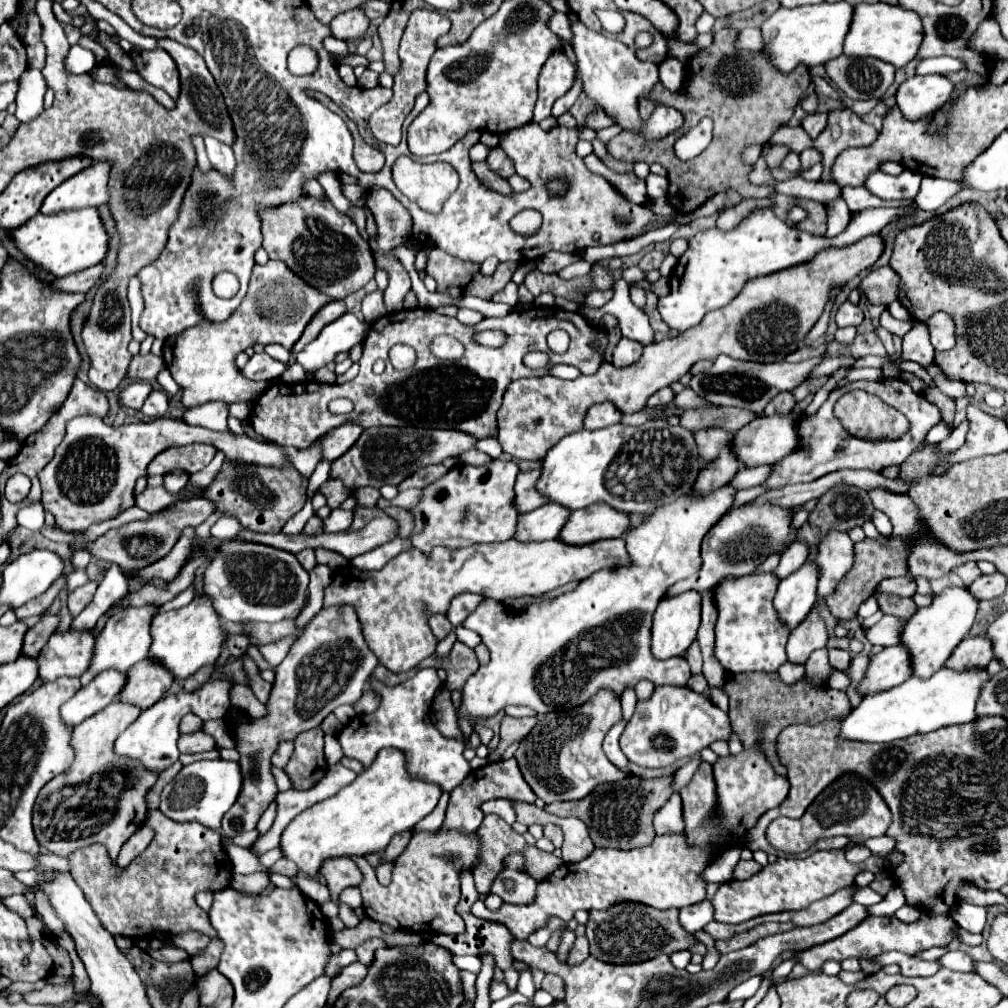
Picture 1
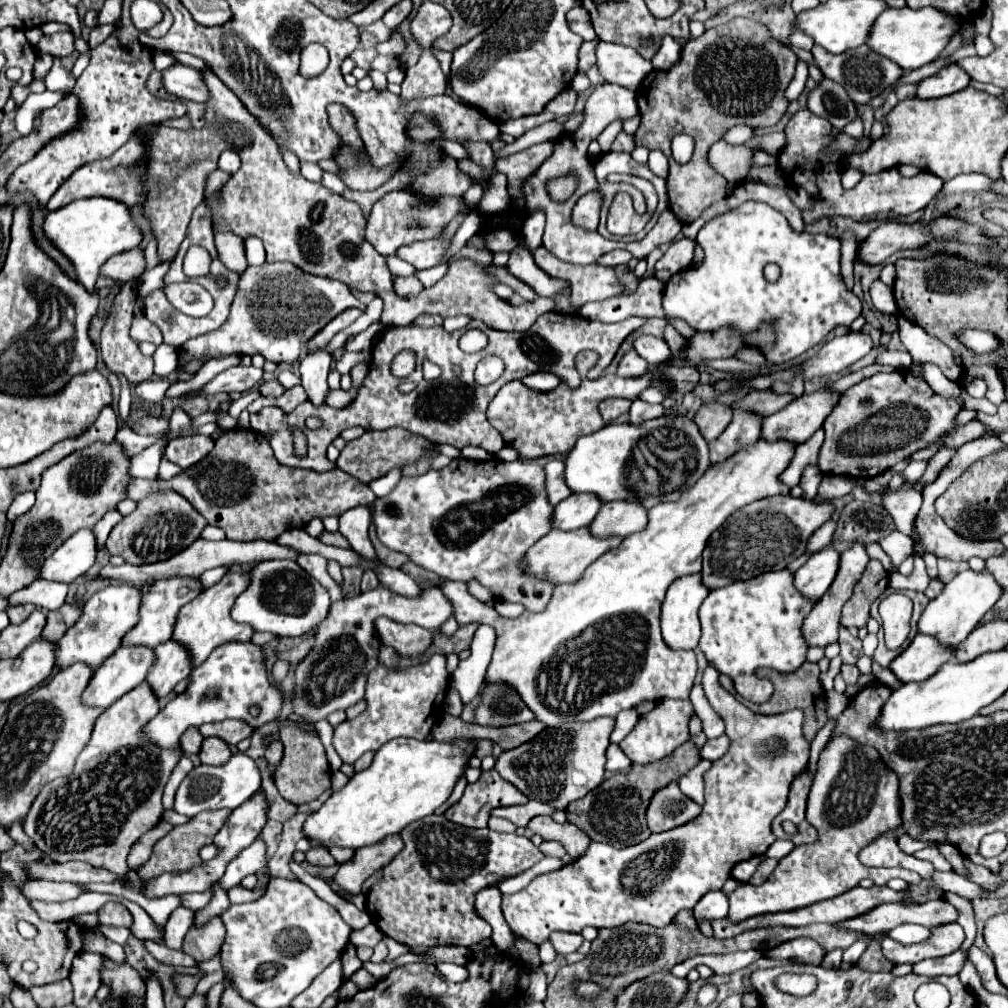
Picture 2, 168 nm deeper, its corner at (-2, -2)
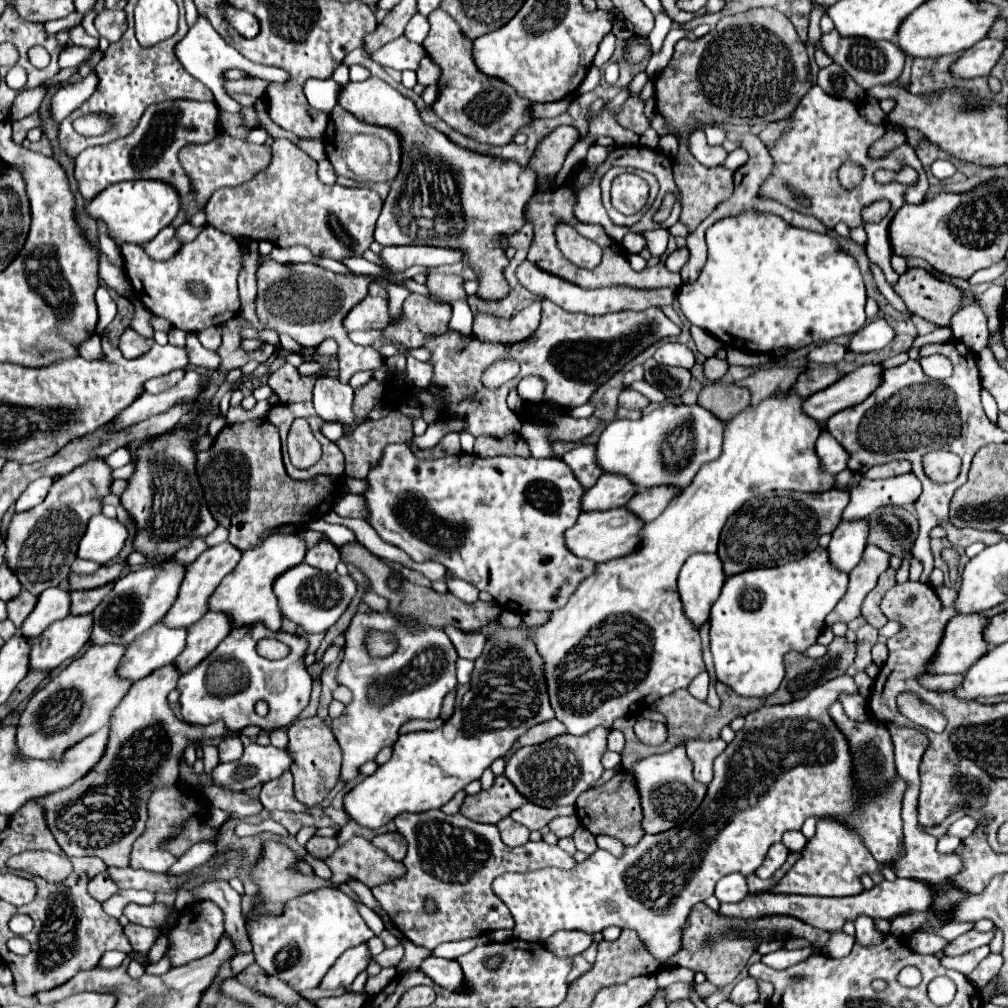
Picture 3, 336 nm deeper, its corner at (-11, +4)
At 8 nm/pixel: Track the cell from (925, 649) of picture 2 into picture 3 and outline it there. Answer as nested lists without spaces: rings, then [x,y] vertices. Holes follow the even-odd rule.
[[[981,614],[951,618],[935,658],[931,658],[931,664],[927,664],[927,672],[963,674],[973,662],[977,662],[989,648],[989,644],[983,640],[985,622],[987,618]]]

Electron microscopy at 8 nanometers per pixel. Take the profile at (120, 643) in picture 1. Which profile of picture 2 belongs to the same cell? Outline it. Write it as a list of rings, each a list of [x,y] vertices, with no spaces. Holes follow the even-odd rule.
[[[166,578],[166,580],[158,580],[150,588],[150,592],[144,594],[144,598],[142,598],[142,610],[140,610],[140,622],[138,622],[138,626],[134,626],[134,630],[130,630],[130,634],[126,634],[126,640],[122,644],[156,648],[158,644],[170,640],[180,608],[184,604],[192,602],[202,590],[204,588],[200,584],[200,578]]]

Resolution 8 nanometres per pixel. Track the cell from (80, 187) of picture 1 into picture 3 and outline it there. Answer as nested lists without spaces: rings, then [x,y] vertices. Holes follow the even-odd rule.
[[[169,100],[161,104],[153,104],[145,110],[137,128],[107,146],[93,146],[83,150],[75,158],[75,180],[79,184],[79,192],[85,200],[91,200],[109,184],[125,182],[125,180],[159,180],[171,184],[181,196],[181,208],[191,212],[191,188],[189,178],[185,176],[177,152],[185,144],[203,144],[213,140],[219,134],[217,128],[217,106],[215,102],[195,102],[195,100]]]

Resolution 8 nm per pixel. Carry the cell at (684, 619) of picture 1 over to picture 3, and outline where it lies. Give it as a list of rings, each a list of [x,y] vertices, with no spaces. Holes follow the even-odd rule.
[[[693,554],[679,572],[679,596],[687,620],[701,628],[725,582],[717,554]]]

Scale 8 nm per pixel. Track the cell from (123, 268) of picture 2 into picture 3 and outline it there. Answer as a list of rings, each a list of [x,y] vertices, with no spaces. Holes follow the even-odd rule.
[[[173,226],[163,228],[153,240],[149,240],[143,246],[147,256],[151,256],[153,260],[167,260],[167,258],[175,256],[175,252],[179,248],[181,248],[181,242],[175,238],[175,228]]]

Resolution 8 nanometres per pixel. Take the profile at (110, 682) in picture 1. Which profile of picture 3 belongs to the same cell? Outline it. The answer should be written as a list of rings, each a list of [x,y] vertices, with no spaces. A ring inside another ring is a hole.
[[[157,622],[151,630],[131,642],[121,658],[117,676],[137,682],[161,666],[173,664],[185,648],[185,630],[173,630]]]

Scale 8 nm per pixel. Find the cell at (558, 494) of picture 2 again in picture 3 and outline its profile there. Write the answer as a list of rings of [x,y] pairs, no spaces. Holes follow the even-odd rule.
[[[577,446],[575,450],[567,452],[563,460],[583,488],[591,488],[603,474],[603,470],[595,464],[595,446]]]

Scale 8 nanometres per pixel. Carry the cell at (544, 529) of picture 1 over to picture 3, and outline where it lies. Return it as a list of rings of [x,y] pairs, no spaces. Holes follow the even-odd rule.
[[[601,474],[601,478],[583,492],[581,510],[593,512],[593,510],[611,510],[625,506],[629,498],[635,494],[635,486],[619,474]]]

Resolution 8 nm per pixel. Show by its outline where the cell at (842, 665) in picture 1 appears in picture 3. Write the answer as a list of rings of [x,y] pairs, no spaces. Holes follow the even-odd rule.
[[[859,672],[859,674],[855,674],[855,682],[857,682],[860,695],[868,700],[871,697],[872,689],[870,688],[874,684],[874,679],[869,678],[865,672]]]

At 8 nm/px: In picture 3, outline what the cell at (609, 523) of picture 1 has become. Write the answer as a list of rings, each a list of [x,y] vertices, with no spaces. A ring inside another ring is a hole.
[[[669,486],[649,488],[643,492],[637,492],[625,506],[629,508],[629,512],[635,512],[635,516],[639,516],[639,520],[647,524],[667,508],[673,496],[675,496],[675,490]]]

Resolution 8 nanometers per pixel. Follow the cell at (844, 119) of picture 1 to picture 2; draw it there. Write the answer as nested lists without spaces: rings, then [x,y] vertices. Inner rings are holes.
[[[822,78],[808,94],[808,110],[826,118],[834,128],[844,128],[856,118],[856,106],[848,92],[834,80]]]

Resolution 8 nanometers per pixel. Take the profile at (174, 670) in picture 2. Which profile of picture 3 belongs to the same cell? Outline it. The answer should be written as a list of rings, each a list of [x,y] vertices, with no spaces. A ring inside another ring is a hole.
[[[207,612],[199,622],[187,628],[187,644],[181,656],[175,660],[175,668],[185,674],[211,654],[217,644],[231,632],[229,618],[219,612]]]

